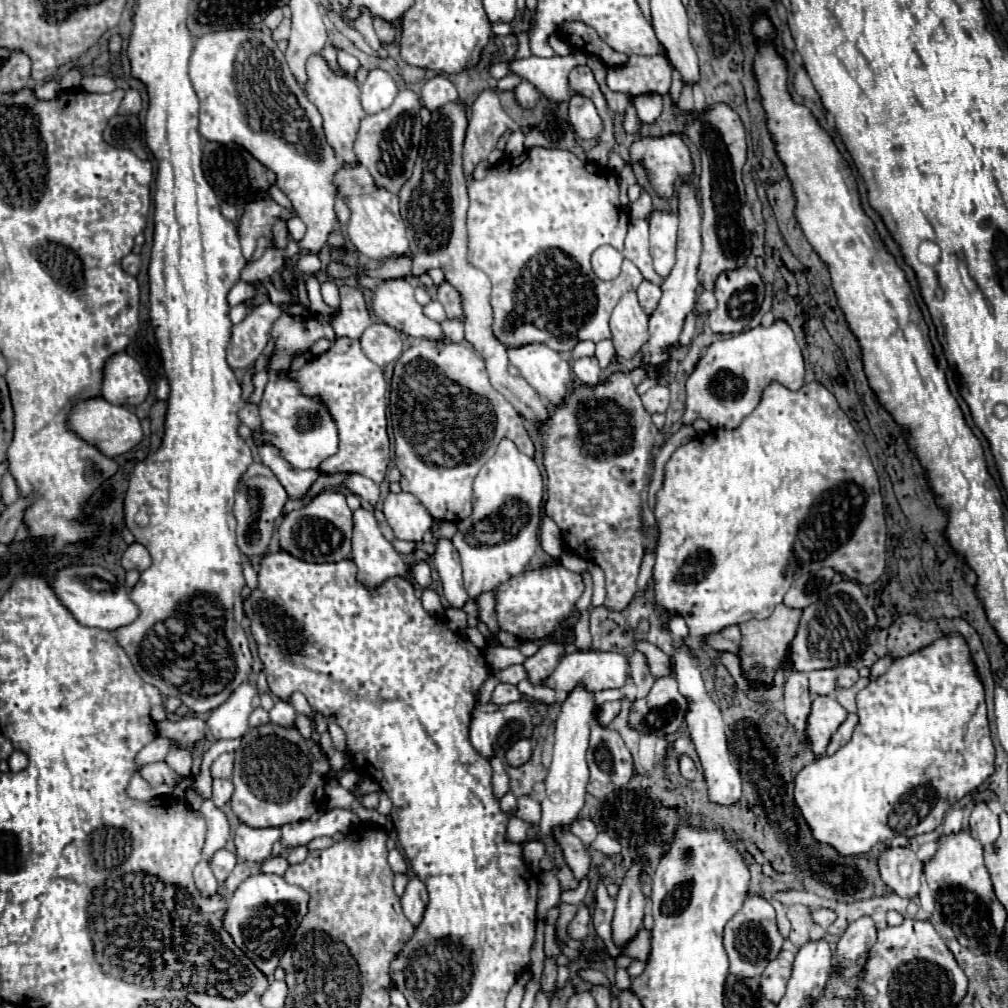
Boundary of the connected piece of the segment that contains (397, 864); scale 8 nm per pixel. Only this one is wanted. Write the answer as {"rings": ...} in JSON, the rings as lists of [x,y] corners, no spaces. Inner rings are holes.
{"rings":[[[391,849],[391,851],[389,851],[389,865],[391,865],[391,869],[393,869],[395,873],[405,873],[405,869],[407,869],[403,855],[401,855],[397,849]]]}

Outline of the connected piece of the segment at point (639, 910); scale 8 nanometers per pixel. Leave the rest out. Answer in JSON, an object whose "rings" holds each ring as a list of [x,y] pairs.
{"rings":[[[635,863],[623,885],[619,887],[619,895],[615,899],[615,915],[613,915],[613,943],[617,949],[625,949],[627,943],[639,933],[643,925],[643,909],[645,909],[645,897],[639,887],[639,875],[643,873],[643,865]]]}

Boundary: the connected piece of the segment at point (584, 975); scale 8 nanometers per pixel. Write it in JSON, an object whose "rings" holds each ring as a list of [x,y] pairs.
{"rings":[[[581,967],[581,971],[577,971],[577,975],[581,977],[581,979],[585,979],[585,981],[589,981],[591,985],[609,985],[609,979],[601,973],[601,971],[597,971],[597,969],[591,969],[591,967]]]}

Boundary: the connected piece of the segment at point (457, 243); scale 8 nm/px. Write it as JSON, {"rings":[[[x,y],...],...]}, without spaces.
{"rings":[[[447,103],[447,107],[441,107],[431,115],[429,125],[421,133],[421,145],[419,145],[419,157],[413,167],[411,179],[401,187],[399,191],[399,203],[401,203],[401,215],[407,227],[407,239],[411,243],[411,251],[415,251],[411,277],[419,277],[421,273],[427,273],[429,269],[439,267],[447,281],[459,291],[463,299],[463,311],[465,311],[465,341],[473,345],[473,349],[483,357],[489,381],[491,385],[527,419],[537,421],[547,417],[547,405],[541,401],[537,391],[521,377],[513,377],[507,371],[507,349],[505,345],[495,337],[493,333],[493,309],[489,303],[491,297],[491,283],[487,275],[473,267],[467,259],[467,209],[469,209],[469,197],[467,197],[467,179],[461,167],[461,149],[467,129],[467,117],[465,109],[459,103]]]}

